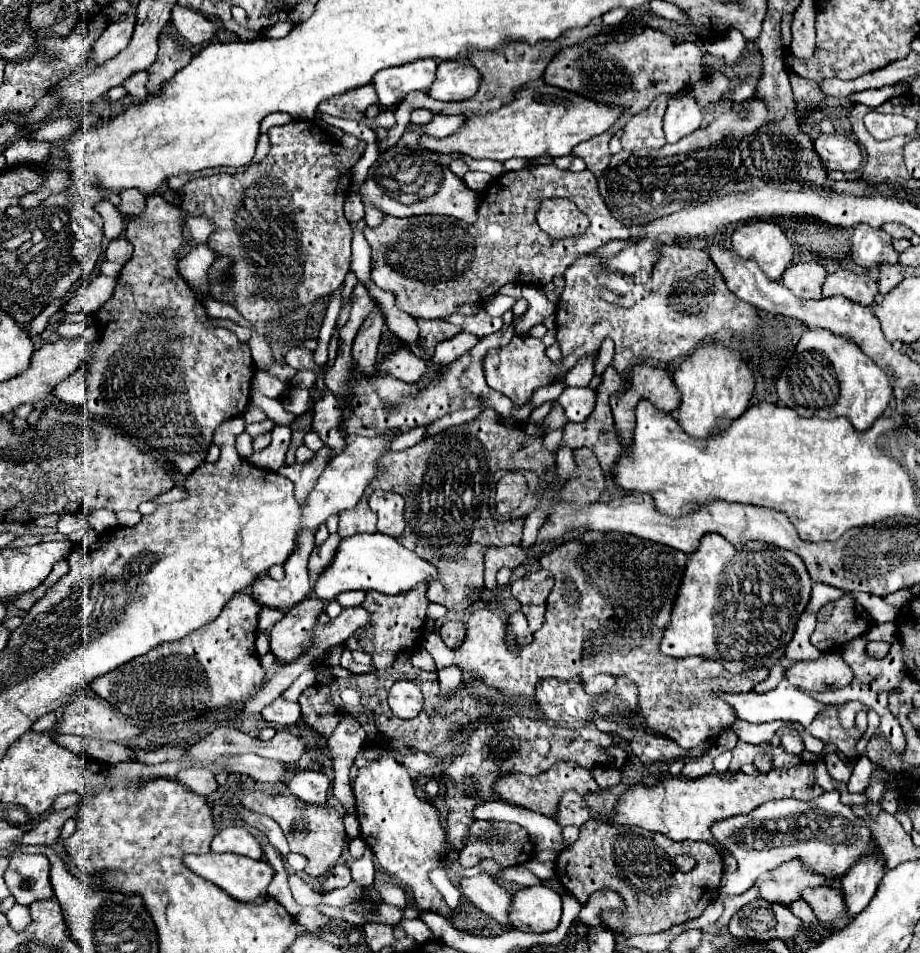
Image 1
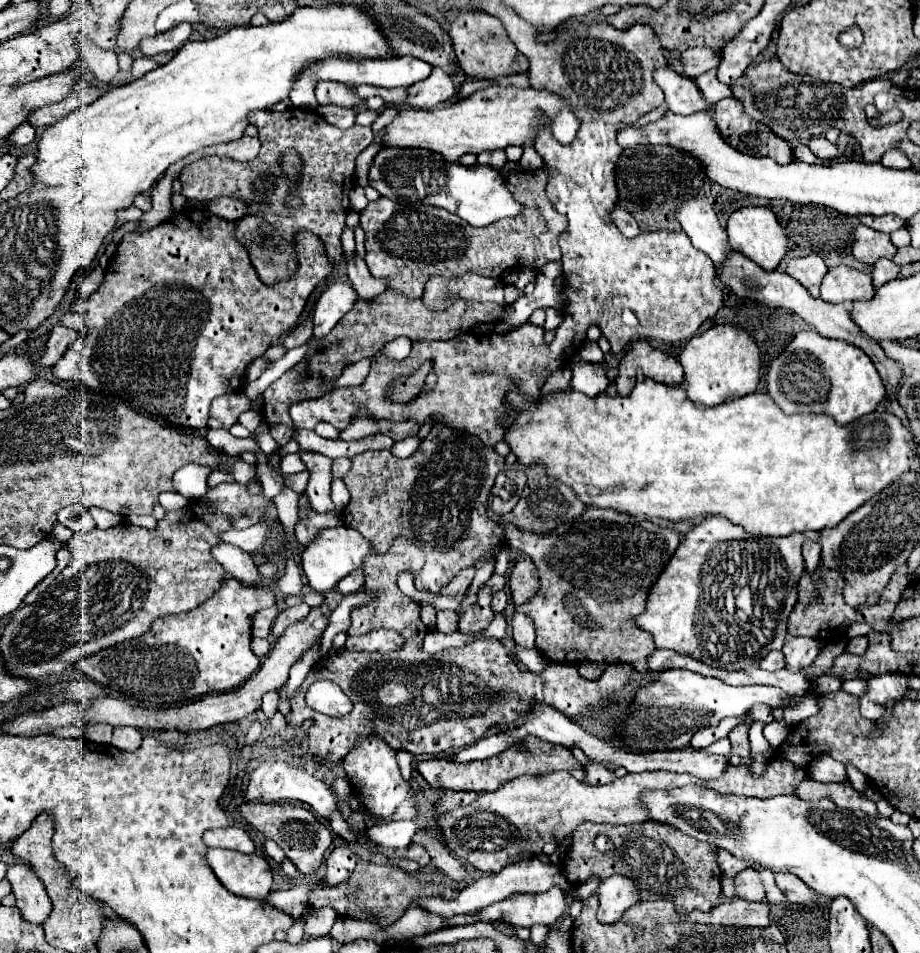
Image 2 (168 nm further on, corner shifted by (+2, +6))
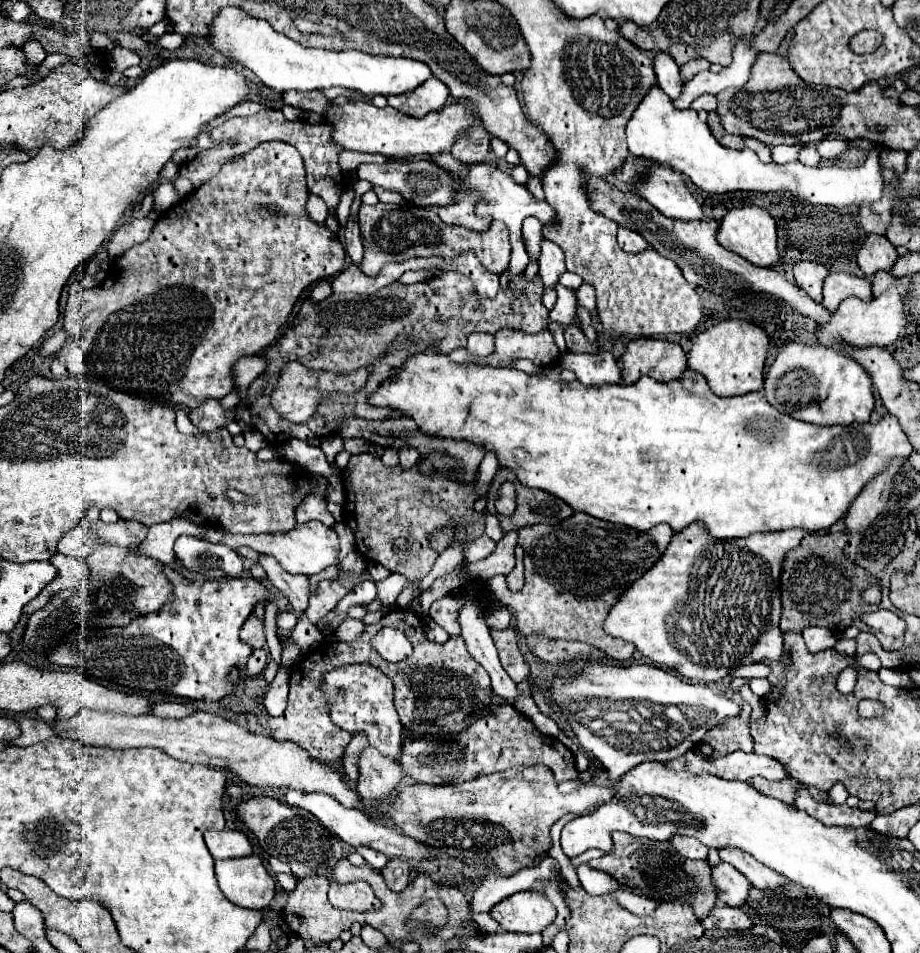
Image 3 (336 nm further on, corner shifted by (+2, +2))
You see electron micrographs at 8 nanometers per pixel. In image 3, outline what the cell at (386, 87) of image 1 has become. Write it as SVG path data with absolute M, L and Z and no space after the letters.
M224 8L220 16L216 16L216 24L212 24L212 32L208 38L222 54L226 54L236 64L248 68L264 86L280 94L290 90L312 92L330 86L342 86L358 90L368 98L376 94L392 96L410 92L432 76L430 68L424 62L416 62L410 58L380 58L360 54L358 50L332 52L304 48L302 44L276 32L266 20L252 18L238 8Z

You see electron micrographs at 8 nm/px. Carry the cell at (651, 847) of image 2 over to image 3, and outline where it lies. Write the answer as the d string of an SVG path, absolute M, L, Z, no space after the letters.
M612 832L614 850L598 860L590 860L588 866L614 876L622 886L638 888L644 896L656 902L682 902L688 904L698 920L704 920L716 904L716 888L712 882L712 868L706 860L688 860L674 850L670 842L652 842L648 838L636 838L626 832Z

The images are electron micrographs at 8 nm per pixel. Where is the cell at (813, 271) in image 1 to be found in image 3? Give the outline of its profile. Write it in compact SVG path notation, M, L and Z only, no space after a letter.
M796 262L794 264L794 280L796 284L816 302L822 302L822 282L828 276L824 264L818 262Z

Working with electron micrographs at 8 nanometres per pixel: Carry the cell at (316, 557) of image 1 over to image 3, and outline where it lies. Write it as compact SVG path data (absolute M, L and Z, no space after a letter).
M308 494L296 508L296 524L304 524L304 522L310 522L310 520L318 520L326 526L334 524L334 518L326 510L324 502L318 496L312 496L312 494Z

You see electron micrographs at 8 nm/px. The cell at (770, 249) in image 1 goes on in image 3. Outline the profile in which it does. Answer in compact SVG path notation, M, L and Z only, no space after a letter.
M744 206L744 208L734 208L730 210L724 220L720 222L718 230L718 242L730 250L736 252L738 256L746 258L748 262L756 266L774 266L780 260L778 246L776 246L776 220L768 214L768 210L762 210L758 206Z

